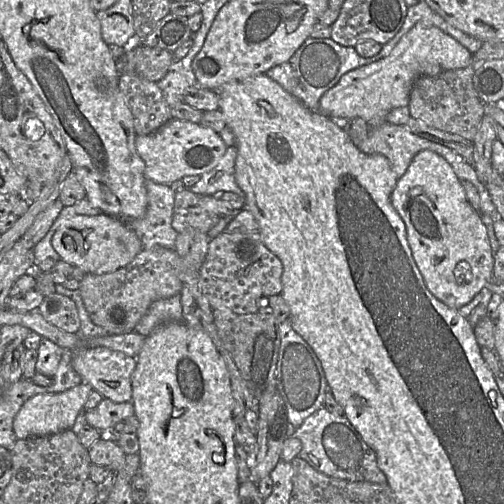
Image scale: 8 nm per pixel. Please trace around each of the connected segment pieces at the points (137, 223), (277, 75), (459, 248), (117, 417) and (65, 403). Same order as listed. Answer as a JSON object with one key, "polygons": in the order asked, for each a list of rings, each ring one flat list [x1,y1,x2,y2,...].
{"polygons":[[[146,179,146,213,137,219,123,219,140,238,143,249,160,246,175,249,178,232,172,227,172,212,175,191,168,184,159,184]],[[310,36,288,61,269,69,265,74,308,109,319,111,320,98,337,84,342,75,374,61,376,55,362,57,355,47,340,45,331,38,320,39]],[[422,150,412,159,391,194,391,203,405,223,407,241,428,290,450,308,459,310,491,281,494,257,479,211,469,203,452,166,431,150]],[[104,397,95,408,84,412,87,423,99,431,110,430,116,423,124,422,134,414,132,401,115,403]],[[82,382,62,393,43,393,29,398,18,411,13,422,16,438,25,439,47,436,71,429,77,415,84,409,84,405,92,390,93,388,89,384]]]}

